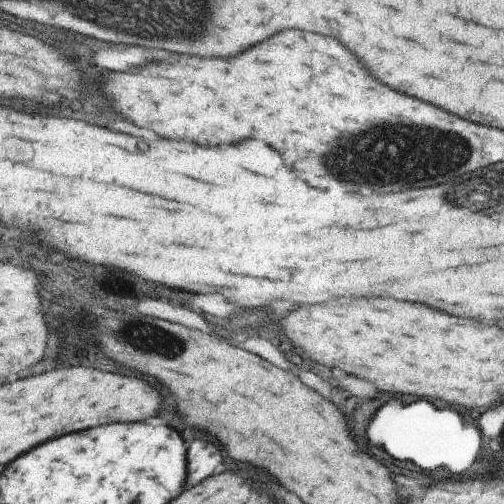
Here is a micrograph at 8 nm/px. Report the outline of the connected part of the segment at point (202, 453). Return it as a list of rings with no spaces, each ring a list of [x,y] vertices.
[[[197,438],[189,448],[189,484],[199,484],[203,478],[209,478],[221,464],[223,464],[221,446]]]

